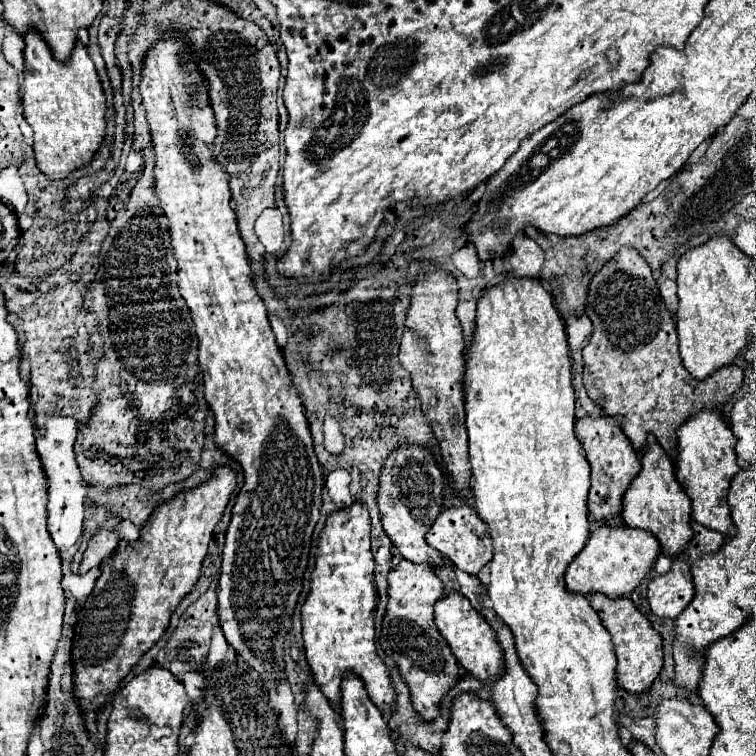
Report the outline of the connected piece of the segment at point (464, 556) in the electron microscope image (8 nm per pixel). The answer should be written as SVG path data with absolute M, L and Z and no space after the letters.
M458 506L458 508L446 508L438 514L438 518L432 524L432 530L426 534L426 542L432 544L444 558L448 558L456 568L478 574L482 566L486 566L492 560L492 542L488 534L488 526L480 520L474 508L470 506Z

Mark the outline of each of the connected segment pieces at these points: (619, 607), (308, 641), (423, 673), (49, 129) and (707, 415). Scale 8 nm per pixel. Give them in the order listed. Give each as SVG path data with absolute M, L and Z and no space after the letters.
M592 592L586 594L590 606L596 610L596 614L600 616L604 628L610 632L612 636L612 644L614 644L614 652L618 658L618 668L616 668L616 682L618 686L622 686L628 692L644 692L650 688L650 684L656 680L656 676L662 670L662 636L652 628L652 622L634 606L634 602L626 596L622 598L608 598L604 594Z
M356 500L352 506L340 508L326 518L326 524L318 538L318 556L310 576L310 592L300 612L308 664L312 668L314 680L318 682L320 690L326 694L326 698L332 702L334 708L338 706L338 700L340 700L342 674L348 670L352 670L364 680L370 700L378 708L386 706L390 710L392 706L392 698L396 694L390 686L388 668L376 654L376 646L374 646L374 608L376 608L376 584L374 584L374 558L370 550L370 514L368 514L368 508L360 500Z
M400 560L400 564L388 574L388 606L382 620L382 650L394 660L410 688L414 710L422 718L436 718L440 698L460 678L460 666L454 658L448 642L440 636L434 624L434 604L444 596L444 586L434 574L430 564L412 564Z
M28 30L24 36L24 118L34 130L34 154L38 168L52 180L68 176L74 168L90 162L104 138L104 92L96 68L86 52L86 46L76 40L66 62L54 58L50 46L38 34Z
M704 408L700 414L688 418L678 430L678 456L676 456L676 480L692 500L692 518L710 530L720 530L724 536L732 536L730 508L726 502L732 476L740 470L736 462L736 436L718 408Z

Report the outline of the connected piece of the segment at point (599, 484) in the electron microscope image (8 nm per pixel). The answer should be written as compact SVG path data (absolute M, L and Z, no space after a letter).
M582 416L576 420L576 436L586 450L588 464L592 468L592 488L588 494L588 510L596 520L622 524L620 518L620 496L632 478L640 472L638 452L632 448L626 434L620 430L620 422L614 416Z

